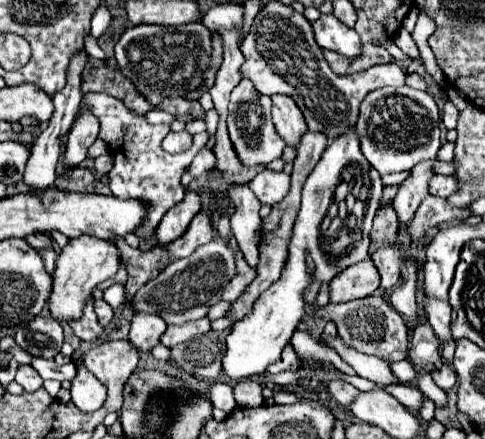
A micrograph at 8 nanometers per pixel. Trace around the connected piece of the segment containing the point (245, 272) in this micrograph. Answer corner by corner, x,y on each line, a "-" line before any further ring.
237,255
237,277
225,287
225,293
223,293
223,299
233,303
237,301
237,297
241,297
241,293
255,281
257,277
257,269
253,269
251,265
247,265
247,261
243,259
243,255

